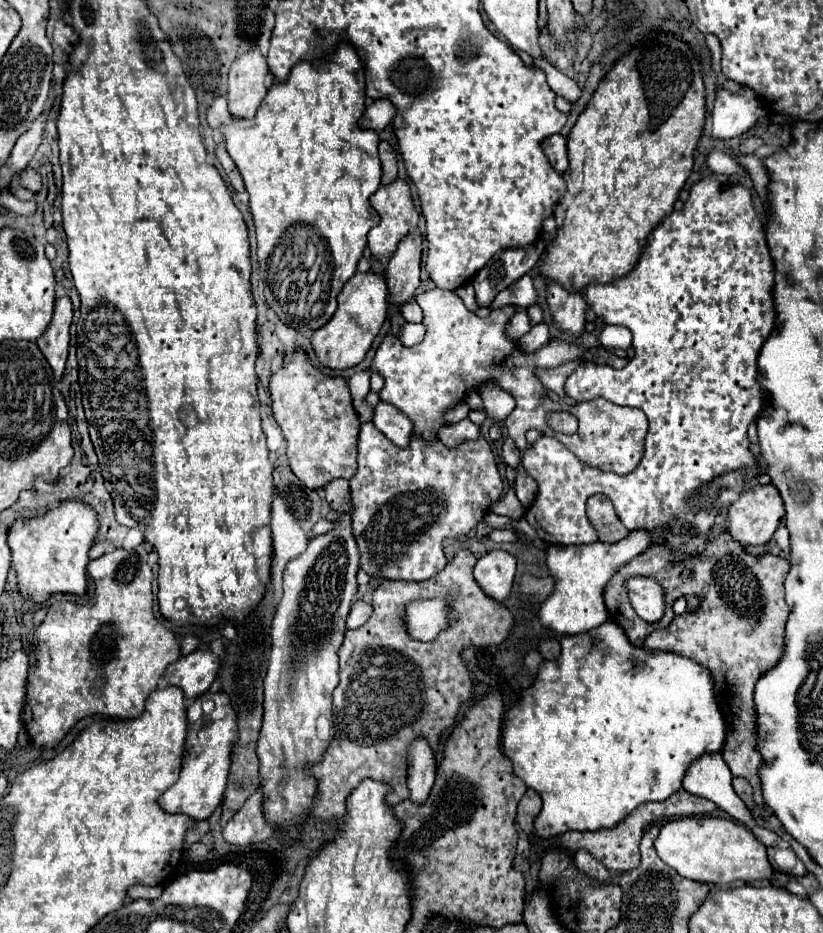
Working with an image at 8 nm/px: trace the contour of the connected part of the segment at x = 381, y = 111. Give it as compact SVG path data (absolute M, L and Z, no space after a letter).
M380 98L380 100L374 100L364 116L360 118L360 126L362 128L372 128L374 132L382 132L386 126L392 124L392 118L396 114L396 106L388 100L388 98Z

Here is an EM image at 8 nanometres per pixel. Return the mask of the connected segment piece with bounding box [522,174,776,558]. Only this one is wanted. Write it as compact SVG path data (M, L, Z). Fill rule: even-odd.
M714 174L696 182L690 188L690 198L684 208L680 212L670 212L654 228L654 232L648 234L636 266L626 276L614 278L608 284L590 282L586 286L586 302L592 306L596 316L602 316L606 324L624 324L630 328L634 334L636 358L632 358L622 370L606 364L580 362L566 380L566 392L570 392L576 402L602 396L620 406L640 408L648 416L650 428L646 434L644 458L628 476L606 474L580 464L580 460L556 438L540 436L524 450L522 466L538 482L538 494L526 512L526 520L544 542L596 542L596 528L586 516L586 500L594 494L604 494L610 498L620 522L628 530L652 530L660 544L672 546L674 556L682 558L704 550L704 544L708 542L706 532L712 528L716 514L712 514L712 510L692 512L684 500L724 472L746 468L746 480L760 474L752 470L756 456L750 452L750 438L746 430L752 422L756 422L764 407L765 394L758 382L756 362L764 340L776 326L772 290L774 262L766 244L766 228L752 204L752 192L742 182L724 184Z

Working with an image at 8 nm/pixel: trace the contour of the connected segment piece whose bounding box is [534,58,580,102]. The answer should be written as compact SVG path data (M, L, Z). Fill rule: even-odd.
M534 58L534 64L536 68L540 68L546 78L548 78L548 84L554 88L556 94L562 94L564 98L568 98L570 102L576 102L580 98L580 86L576 84L576 80L564 76L562 72L558 72L548 60L544 58Z

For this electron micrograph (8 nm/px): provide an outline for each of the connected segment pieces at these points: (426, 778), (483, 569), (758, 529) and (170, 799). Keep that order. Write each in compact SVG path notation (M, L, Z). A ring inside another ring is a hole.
M414 740L410 744L410 754L408 754L408 790L410 790L410 802L414 804L424 804L430 794L430 788L434 784L434 774L436 774L436 760L426 744L426 740Z
M492 550L474 566L474 578L494 600L504 602L510 596L516 576L516 558L506 550Z
M754 484L746 488L736 502L730 504L728 508L728 532L732 534L734 540L738 540L744 546L756 546L756 544L766 544L772 540L774 530L780 526L784 518L784 504L780 498L780 492L774 484Z
M207 692L188 706L188 724L180 778L160 796L160 806L166 812L182 812L196 820L204 820L216 810L226 788L232 744L236 744L236 710L224 692Z

